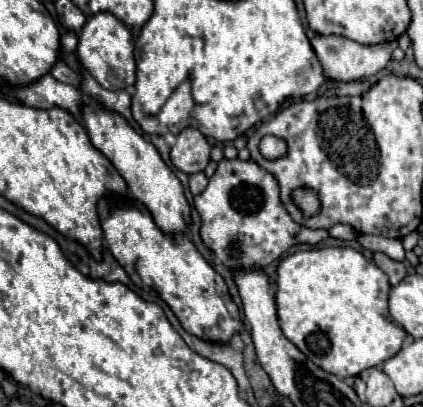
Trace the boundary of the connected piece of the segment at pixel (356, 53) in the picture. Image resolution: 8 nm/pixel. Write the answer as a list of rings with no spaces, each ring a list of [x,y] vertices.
[[[317,35],[311,41],[323,69],[325,75],[329,79],[337,79],[337,81],[357,81],[361,77],[373,77],[379,71],[383,71],[387,67],[387,63],[391,61],[391,53],[397,47],[397,41],[385,41],[385,43],[377,43],[377,45],[361,45],[357,41],[351,41],[347,37],[337,37],[337,35],[327,35],[321,37]]]

